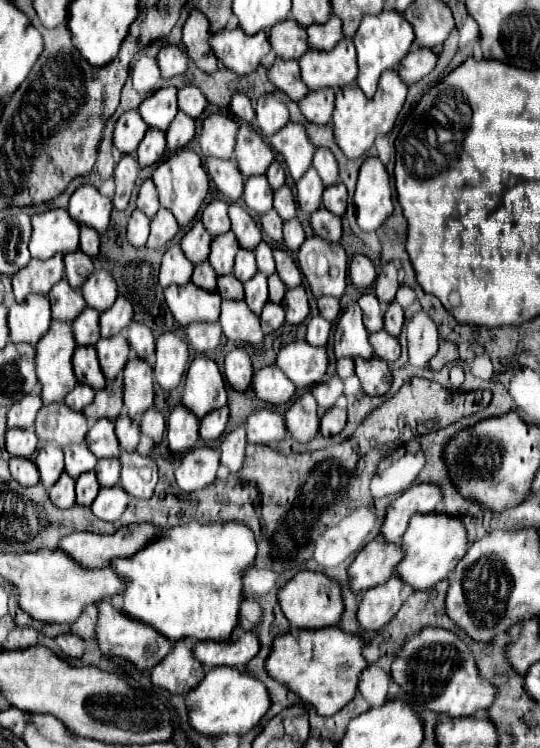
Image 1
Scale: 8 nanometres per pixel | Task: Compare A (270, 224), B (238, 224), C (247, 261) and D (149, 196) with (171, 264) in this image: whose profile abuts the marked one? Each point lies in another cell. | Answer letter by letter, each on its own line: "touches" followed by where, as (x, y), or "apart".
A: apart
B: apart
C: apart
D: apart

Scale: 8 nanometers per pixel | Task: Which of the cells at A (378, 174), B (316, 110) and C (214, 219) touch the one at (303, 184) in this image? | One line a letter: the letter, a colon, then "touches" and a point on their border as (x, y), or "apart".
A: apart
B: apart
C: apart

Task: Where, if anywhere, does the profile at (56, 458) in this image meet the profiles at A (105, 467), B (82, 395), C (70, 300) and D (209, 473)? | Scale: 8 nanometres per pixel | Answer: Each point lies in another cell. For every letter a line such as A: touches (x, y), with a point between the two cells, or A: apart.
A: apart
B: apart
C: apart
D: apart

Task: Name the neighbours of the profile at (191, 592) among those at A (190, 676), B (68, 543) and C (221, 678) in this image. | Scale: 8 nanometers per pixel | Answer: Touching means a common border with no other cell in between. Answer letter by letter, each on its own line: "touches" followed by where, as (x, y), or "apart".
A: touches (183, 638)
B: touches (138, 551)
C: apart

